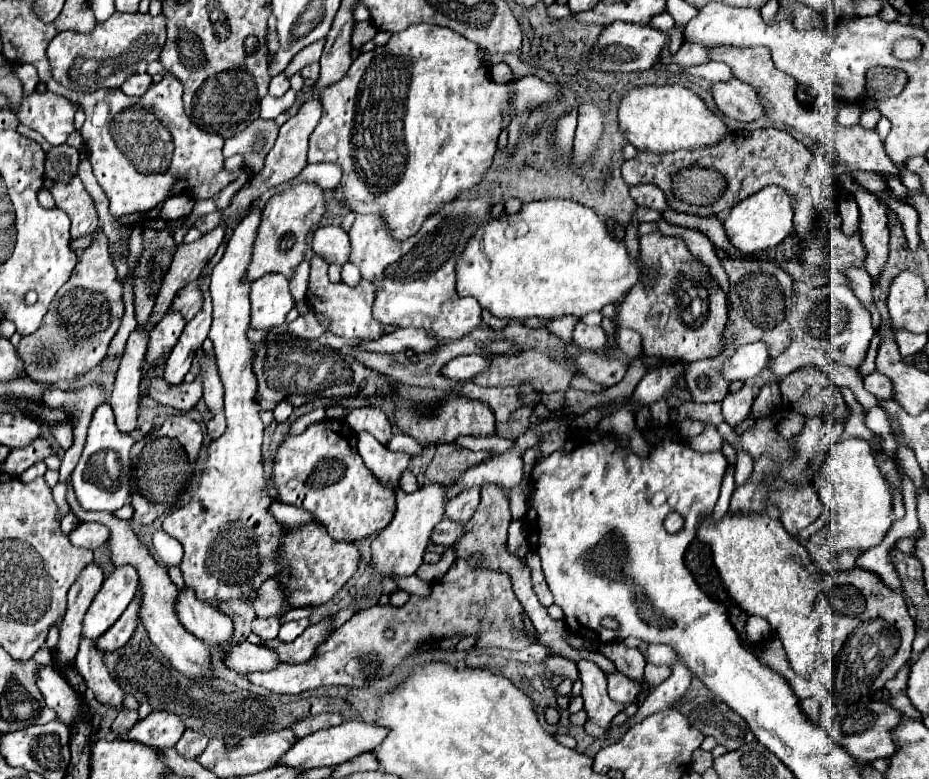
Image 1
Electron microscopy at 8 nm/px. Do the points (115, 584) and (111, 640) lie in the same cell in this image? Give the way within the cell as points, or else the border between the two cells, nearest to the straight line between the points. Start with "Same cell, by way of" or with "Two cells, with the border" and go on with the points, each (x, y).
Two cells, with the border (95, 642), (96, 639), (104, 635), (118, 621), (126, 607), (138, 595)

